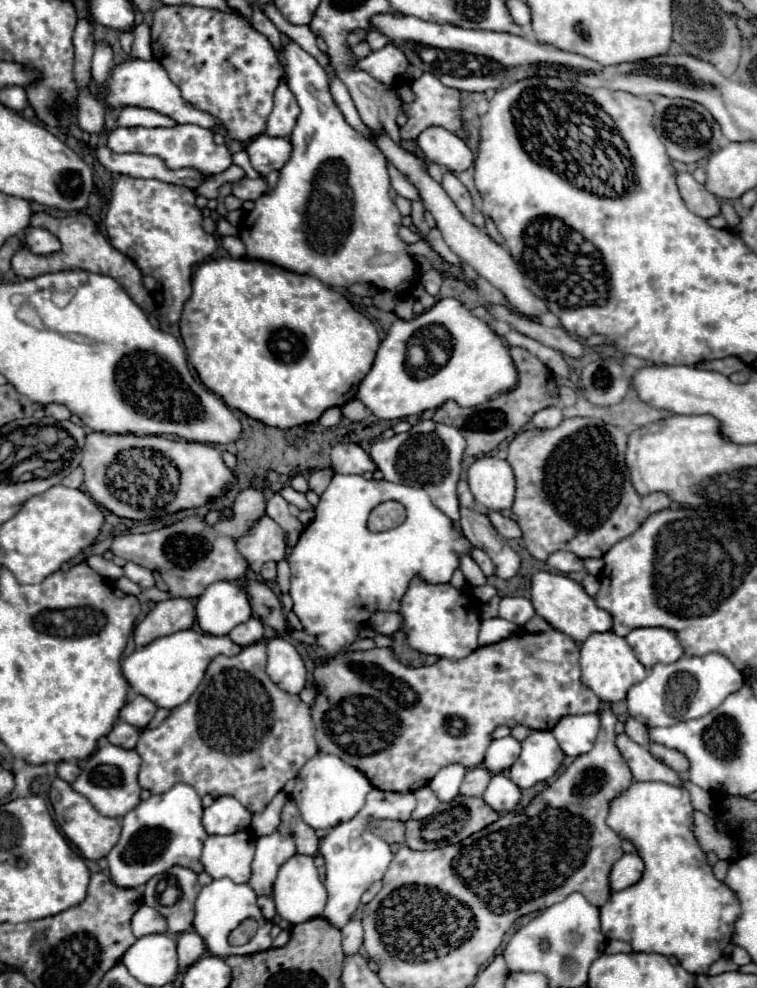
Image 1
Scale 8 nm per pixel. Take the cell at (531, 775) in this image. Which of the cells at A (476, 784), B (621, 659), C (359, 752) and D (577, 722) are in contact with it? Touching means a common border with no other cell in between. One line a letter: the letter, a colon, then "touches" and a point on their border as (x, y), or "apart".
A: apart
B: apart
C: touches (541, 730)
D: touches (558, 743)

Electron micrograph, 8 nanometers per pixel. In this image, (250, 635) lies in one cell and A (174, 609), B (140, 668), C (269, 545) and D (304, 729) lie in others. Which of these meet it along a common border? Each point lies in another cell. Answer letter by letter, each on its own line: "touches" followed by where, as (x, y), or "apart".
A: apart
B: touches (234, 641)
C: apart
D: touches (253, 642)

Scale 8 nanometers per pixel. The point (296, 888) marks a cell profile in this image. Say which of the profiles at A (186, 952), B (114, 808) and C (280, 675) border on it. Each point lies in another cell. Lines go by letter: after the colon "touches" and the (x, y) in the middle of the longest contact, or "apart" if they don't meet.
A: apart
B: apart
C: apart

